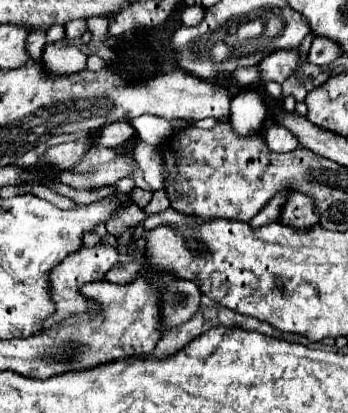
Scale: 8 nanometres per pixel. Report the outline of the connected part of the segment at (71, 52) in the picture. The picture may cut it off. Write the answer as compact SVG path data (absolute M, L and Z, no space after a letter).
M46 44L42 54L42 66L50 76L66 76L86 68L86 54L76 46Z

